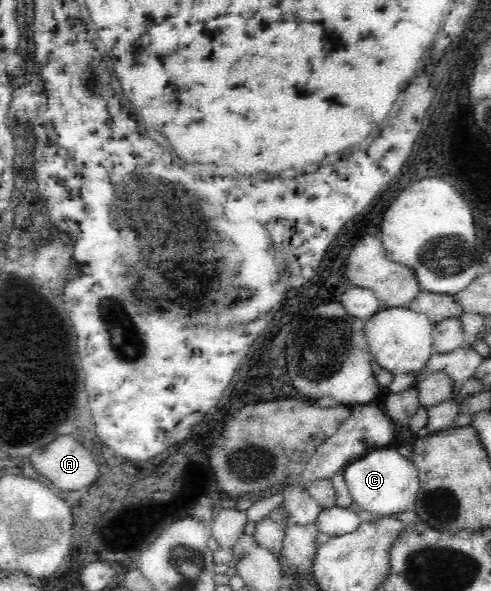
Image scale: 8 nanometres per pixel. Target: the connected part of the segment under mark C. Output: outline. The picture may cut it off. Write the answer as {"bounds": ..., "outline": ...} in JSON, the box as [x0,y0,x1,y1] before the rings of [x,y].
{"bounds":[341,447,420,515],"outline":[[[374,447],[364,455],[350,460],[341,471],[344,474],[344,480],[354,505],[358,505],[374,515],[392,515],[392,513],[406,511],[417,500],[417,493],[420,488],[419,472],[414,462],[404,457],[397,448]]]}

